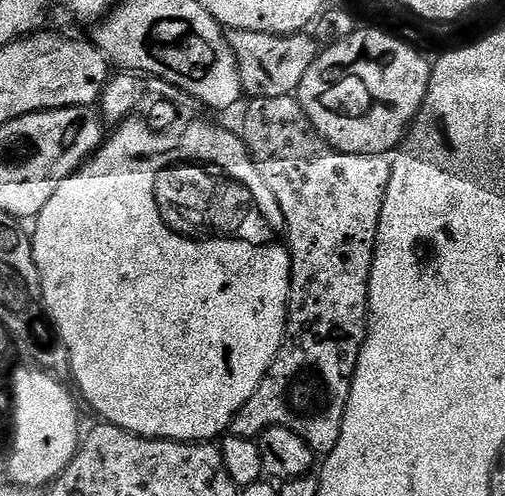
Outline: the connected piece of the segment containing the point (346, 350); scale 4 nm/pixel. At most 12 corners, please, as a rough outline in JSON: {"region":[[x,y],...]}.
{"region":[[295,95],[242,139],[284,215],[284,344],[231,435],[338,446],[393,157]]}

